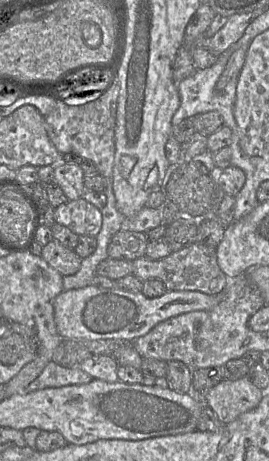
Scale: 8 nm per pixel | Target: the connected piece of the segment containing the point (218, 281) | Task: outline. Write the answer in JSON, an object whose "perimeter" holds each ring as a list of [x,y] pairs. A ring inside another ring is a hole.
{"perimeter":[[[192,243],[160,260],[140,257],[134,259],[132,265],[132,275],[143,282],[159,279],[167,291],[198,291],[216,295],[224,292],[231,282],[217,263],[216,248],[201,243]]]}

